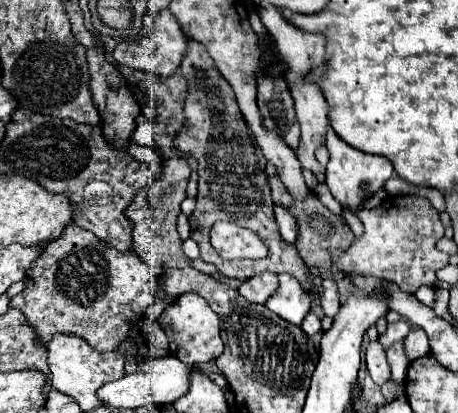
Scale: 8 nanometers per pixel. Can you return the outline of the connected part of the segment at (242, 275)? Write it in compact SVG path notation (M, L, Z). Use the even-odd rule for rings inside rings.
M189 41L187 55L181 63L181 73L187 79L187 99L183 107L187 123L175 135L173 145L177 151L197 159L199 193L197 193L197 207L191 213L189 223L191 223L191 239L197 241L201 247L201 259L213 263L225 277L231 279L249 279L265 271L295 275L295 259L299 259L299 253L291 243L283 241L279 233L269 183L265 183L265 175L257 167L255 147L247 131L245 119L239 111L239 105L235 101L233 89L217 71L205 47L199 45L197 41ZM221 219L255 221L255 233L269 247L269 255L259 261L221 259L209 243L209 227Z

